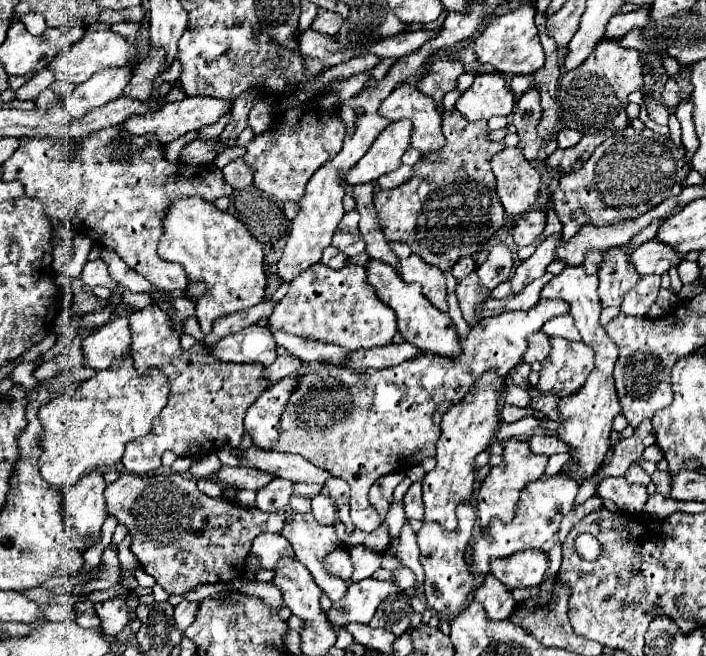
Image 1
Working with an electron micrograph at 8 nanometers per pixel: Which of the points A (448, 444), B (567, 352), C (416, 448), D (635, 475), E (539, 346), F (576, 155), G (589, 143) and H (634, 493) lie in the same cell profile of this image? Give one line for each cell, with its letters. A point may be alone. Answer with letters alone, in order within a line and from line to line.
A
B
C
D
E
F G
H

